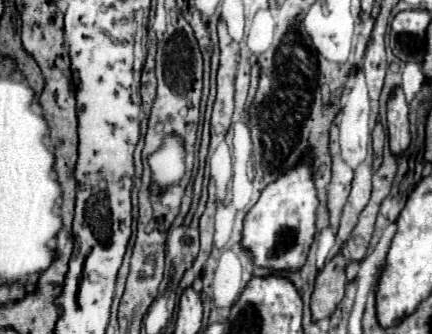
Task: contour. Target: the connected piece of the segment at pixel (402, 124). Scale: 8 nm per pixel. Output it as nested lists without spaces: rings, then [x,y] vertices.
[[[395,88],[387,102],[387,130],[389,130],[389,146],[393,154],[401,154],[409,146],[409,104],[401,88]]]

